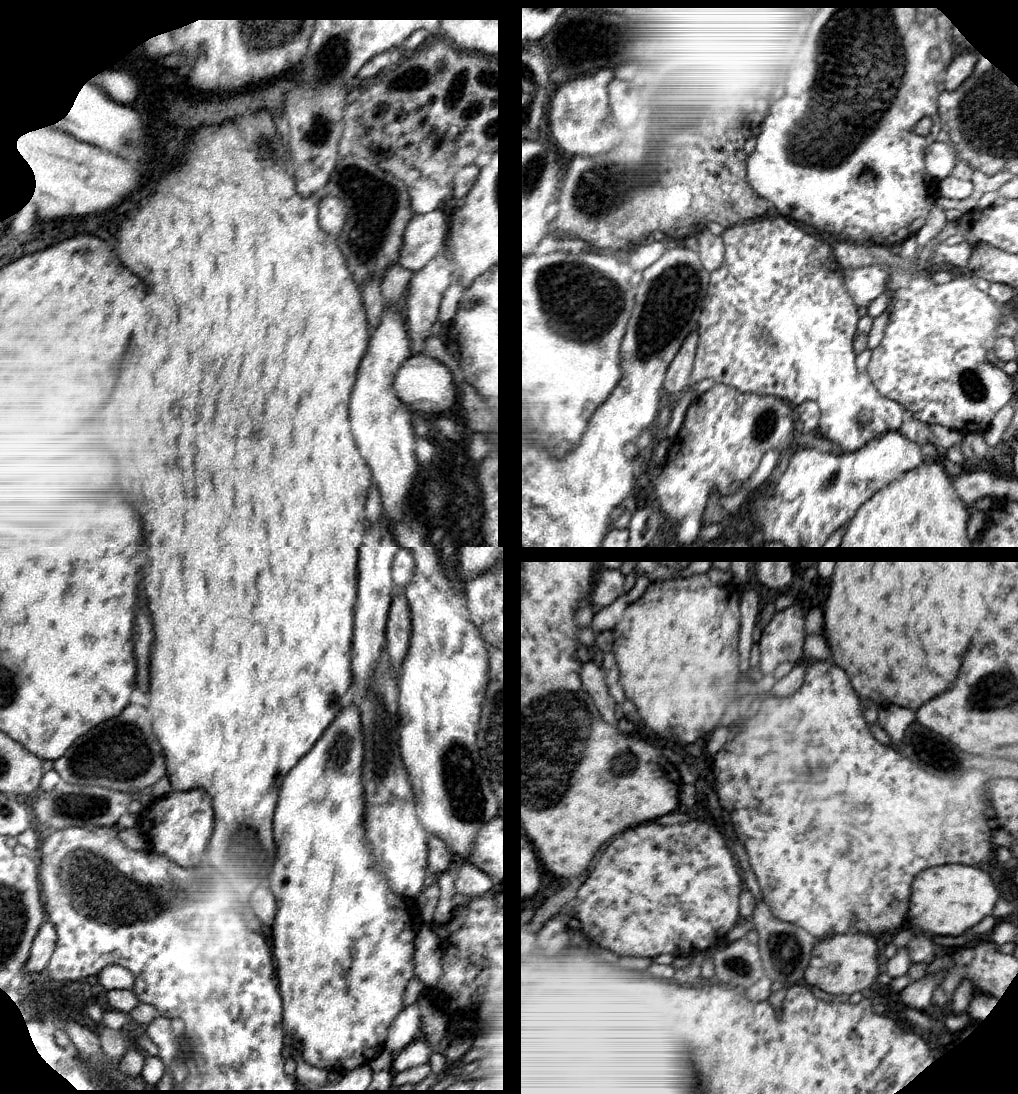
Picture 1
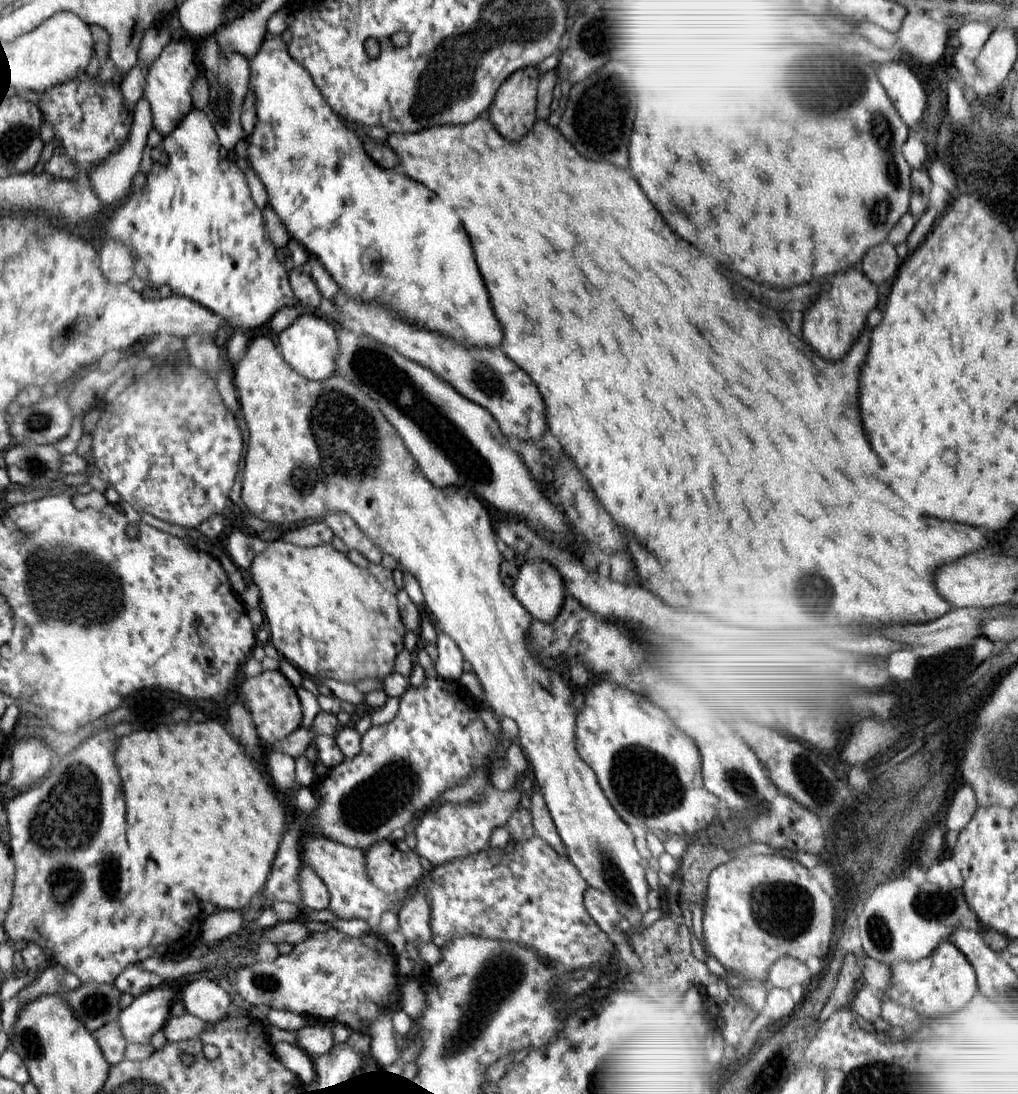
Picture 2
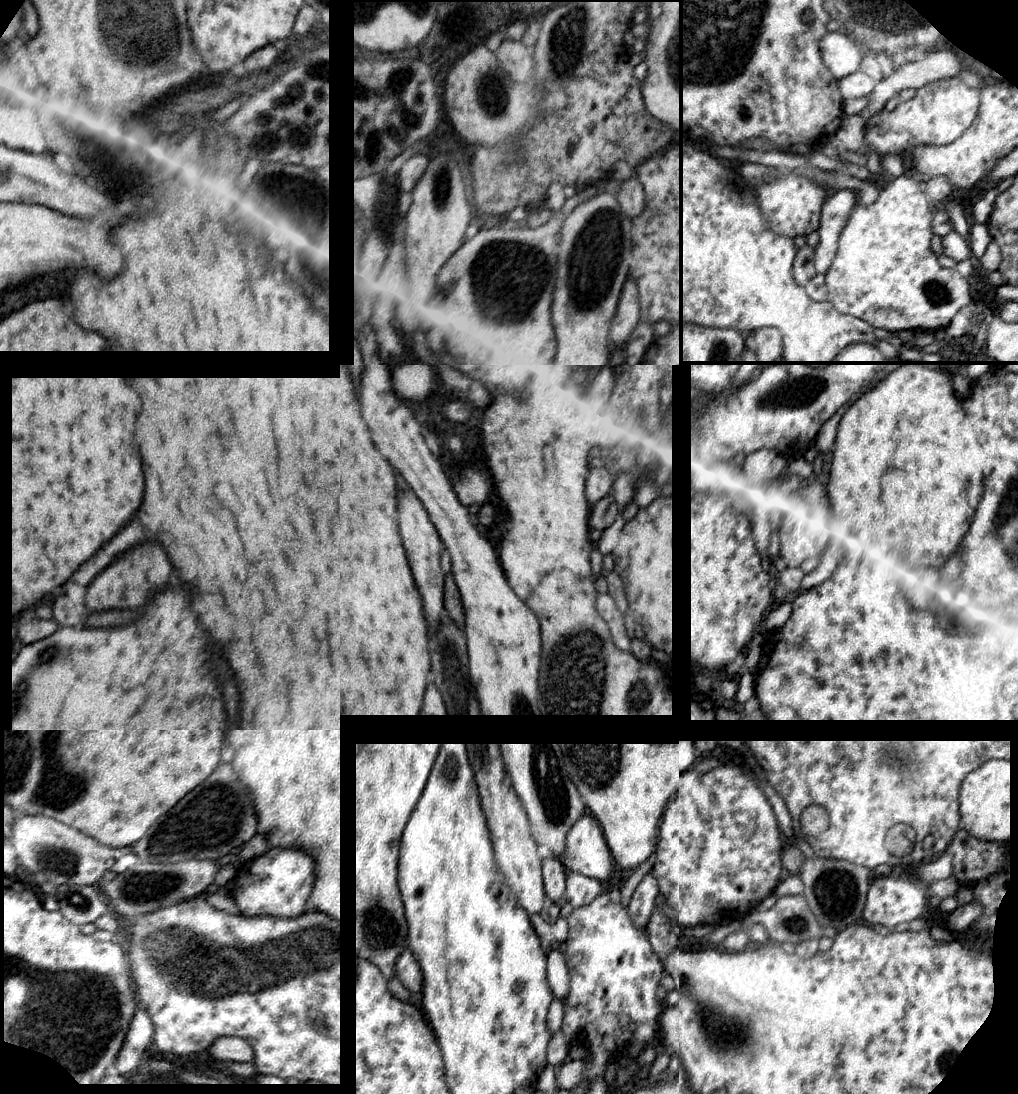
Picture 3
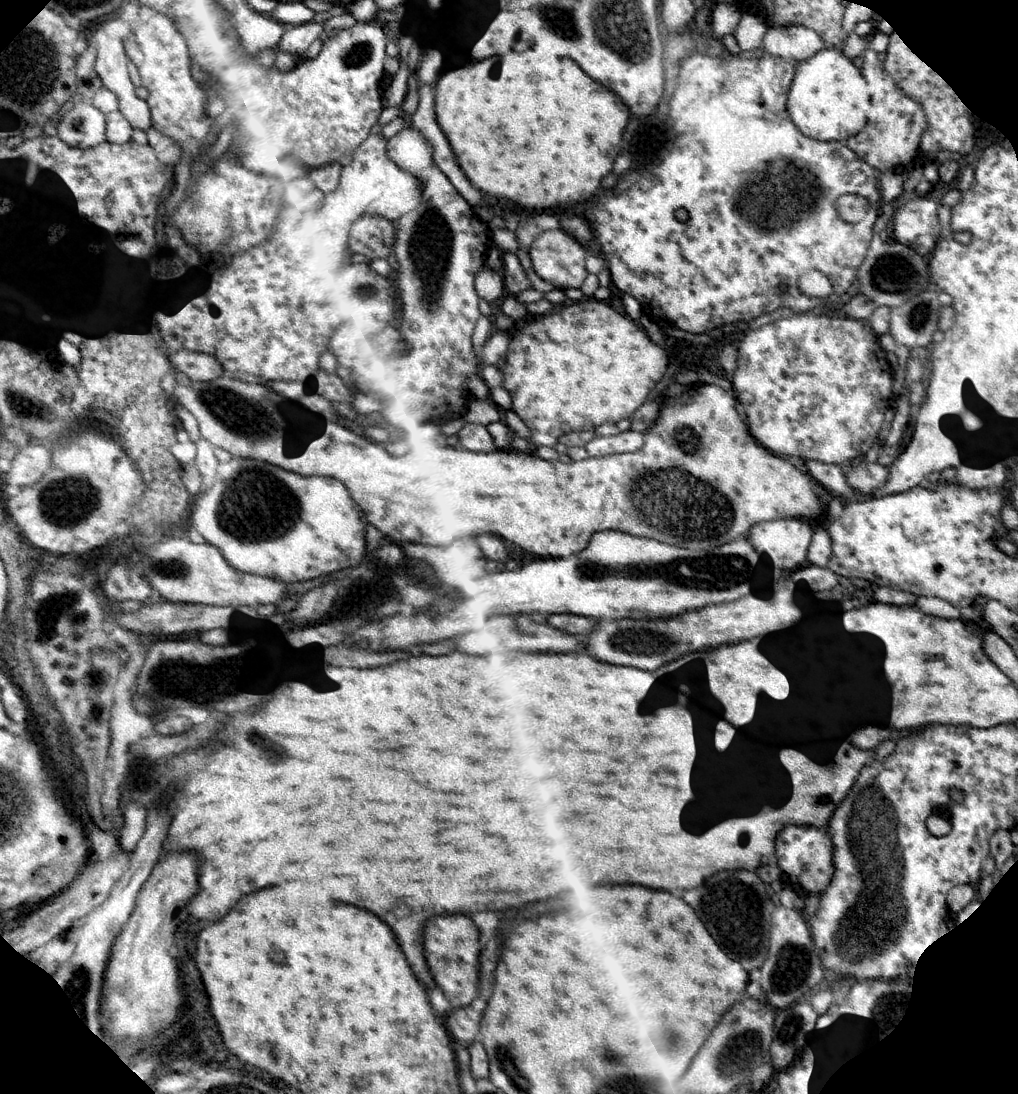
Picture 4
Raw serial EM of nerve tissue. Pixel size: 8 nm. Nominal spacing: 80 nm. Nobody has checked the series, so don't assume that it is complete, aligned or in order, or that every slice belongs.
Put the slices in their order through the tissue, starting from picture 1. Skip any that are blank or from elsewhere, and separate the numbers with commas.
1, 3, 4, 2

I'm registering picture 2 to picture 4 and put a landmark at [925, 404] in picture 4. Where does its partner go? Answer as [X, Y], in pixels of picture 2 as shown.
[107, 352]

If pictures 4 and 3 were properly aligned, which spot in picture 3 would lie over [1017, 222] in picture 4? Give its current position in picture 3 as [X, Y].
[909, 1000]

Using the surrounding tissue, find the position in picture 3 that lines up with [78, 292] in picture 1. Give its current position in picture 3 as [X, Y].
[61, 390]

